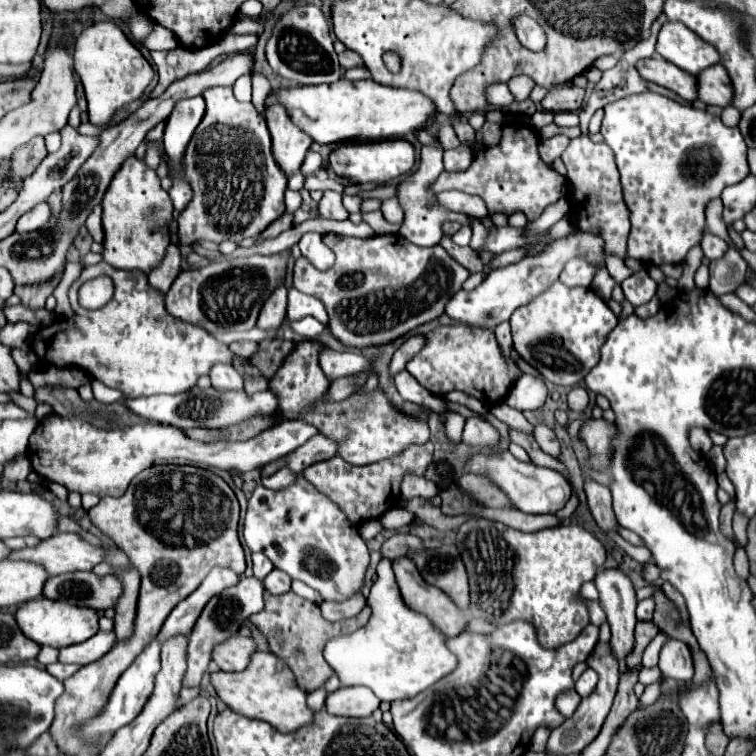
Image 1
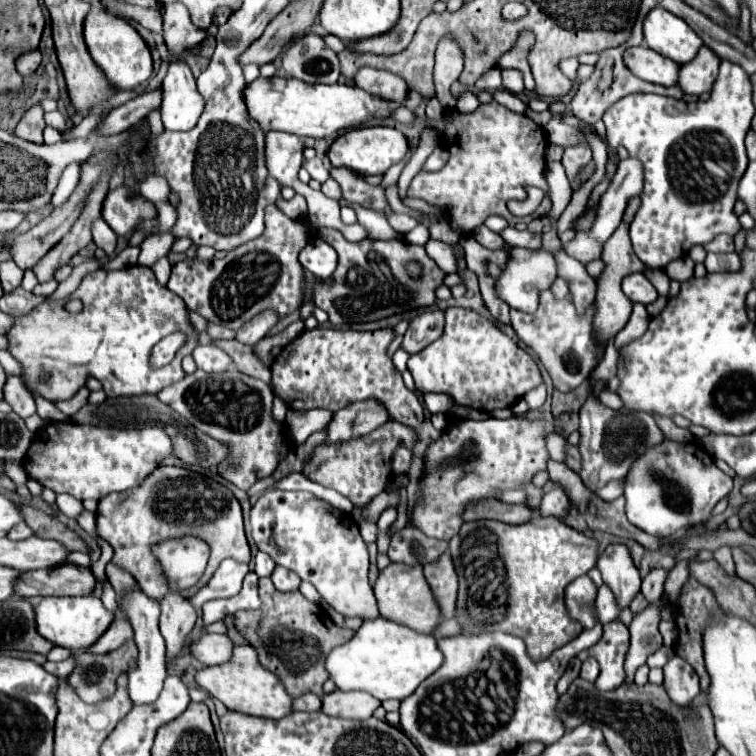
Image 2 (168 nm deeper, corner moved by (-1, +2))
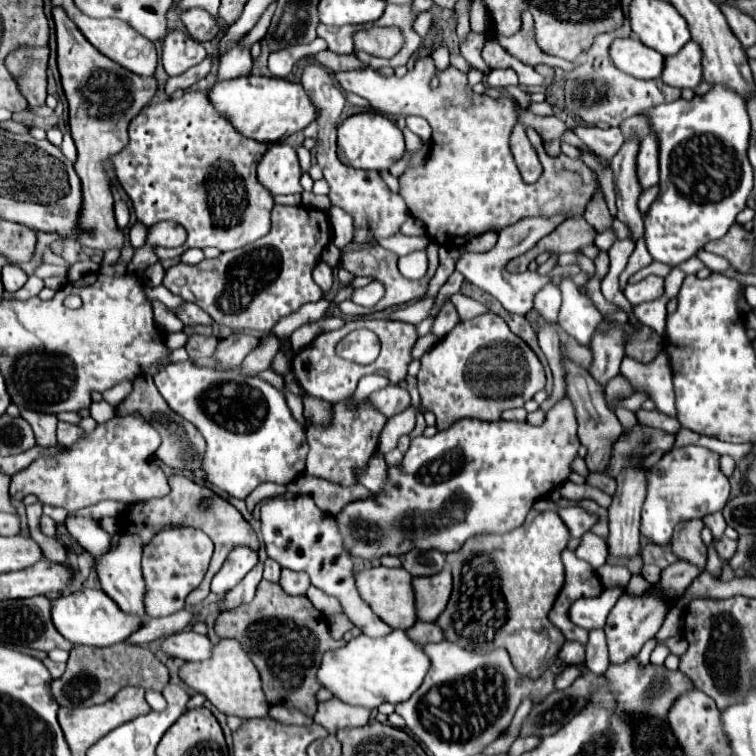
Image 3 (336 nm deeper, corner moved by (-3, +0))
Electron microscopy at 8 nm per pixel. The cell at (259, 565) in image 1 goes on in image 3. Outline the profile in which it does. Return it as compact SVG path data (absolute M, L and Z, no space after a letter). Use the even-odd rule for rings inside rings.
M267 559L267 561L265 561L263 579L267 579L267 581L279 581L279 573L281 573L281 567L279 567L279 563L275 563L273 559Z

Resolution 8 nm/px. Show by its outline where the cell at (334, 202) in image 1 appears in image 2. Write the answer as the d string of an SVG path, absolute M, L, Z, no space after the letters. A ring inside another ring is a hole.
M313 157L313 159L307 159L305 161L305 169L309 171L309 175L317 181L327 181L329 179L329 171L325 167L325 163L319 159L319 157Z

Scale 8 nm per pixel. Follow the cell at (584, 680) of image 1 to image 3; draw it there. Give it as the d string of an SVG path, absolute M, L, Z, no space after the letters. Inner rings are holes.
M603 629L589 633L585 667L587 667L591 673L595 673L595 675L603 675L603 673L607 671L607 667L609 667L607 643L605 643L605 633L603 633Z

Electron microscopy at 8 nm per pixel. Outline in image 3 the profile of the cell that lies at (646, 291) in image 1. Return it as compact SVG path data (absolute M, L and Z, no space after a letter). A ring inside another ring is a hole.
M649 275L635 285L627 283L623 293L625 293L625 297L629 299L631 305L639 305L639 303L645 303L645 301L655 301L655 299L659 299L659 295L663 295L663 279L659 279L655 275Z

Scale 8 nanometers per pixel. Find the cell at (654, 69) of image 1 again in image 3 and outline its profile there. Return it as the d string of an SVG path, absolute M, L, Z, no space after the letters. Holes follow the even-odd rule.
M635 37L615 39L611 45L611 59L615 67L637 79L657 79L665 67L665 57Z

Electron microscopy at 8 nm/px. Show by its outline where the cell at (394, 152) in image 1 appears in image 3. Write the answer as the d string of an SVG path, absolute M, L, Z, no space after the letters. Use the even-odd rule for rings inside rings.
M357 113L349 119L345 119L339 127L337 137L337 157L343 165L365 169L365 171L385 171L395 161L399 161L405 153L405 141L399 127L385 119L379 113Z

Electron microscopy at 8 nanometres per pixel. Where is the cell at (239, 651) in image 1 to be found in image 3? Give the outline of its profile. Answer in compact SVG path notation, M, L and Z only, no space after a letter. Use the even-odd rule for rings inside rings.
M183 631L183 633L167 637L163 641L163 651L167 655L179 657L183 661L207 661L207 659L211 659L213 643L207 635Z

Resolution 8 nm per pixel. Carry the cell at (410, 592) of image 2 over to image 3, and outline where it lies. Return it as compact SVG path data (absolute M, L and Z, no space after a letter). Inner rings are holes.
M371 567L365 569L361 573L357 573L357 587L359 593L363 597L363 601L367 601L371 605L371 609L375 611L375 615L379 615L379 619L383 619L389 627L393 629L411 629L417 623L417 611L415 611L415 591L411 585L413 577L411 573L407 575L407 571L401 569L389 569L389 567Z

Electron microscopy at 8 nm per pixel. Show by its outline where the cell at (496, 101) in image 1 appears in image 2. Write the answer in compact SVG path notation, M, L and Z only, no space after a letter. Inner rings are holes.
M495 69L495 71L483 73L483 75L477 79L475 87L477 87L479 91L489 91L489 93L493 93L495 89L501 89L501 71Z

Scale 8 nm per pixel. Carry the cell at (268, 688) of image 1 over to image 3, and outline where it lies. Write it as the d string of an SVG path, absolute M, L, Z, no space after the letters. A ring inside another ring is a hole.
M221 639L215 645L213 659L203 663L185 663L179 671L183 683L199 693L203 693L221 713L237 715L241 719L251 717L267 717L269 715L269 701L261 689L261 677L257 667L251 663L249 655L235 639Z

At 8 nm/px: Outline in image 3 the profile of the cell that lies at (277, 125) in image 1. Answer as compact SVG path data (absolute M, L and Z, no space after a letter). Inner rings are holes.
M273 143L267 149L267 155L257 165L257 177L263 187L267 187L273 195L289 195L289 193L303 193L299 185L301 167L297 159L295 147L289 143Z

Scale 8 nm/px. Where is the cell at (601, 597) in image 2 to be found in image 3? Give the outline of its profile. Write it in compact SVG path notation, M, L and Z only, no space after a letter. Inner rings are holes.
M605 563L603 567L599 567L597 575L599 575L603 587L609 587L609 585L623 585L623 587L627 587L629 579L631 579L631 573L629 573L627 567L609 565L609 563Z

